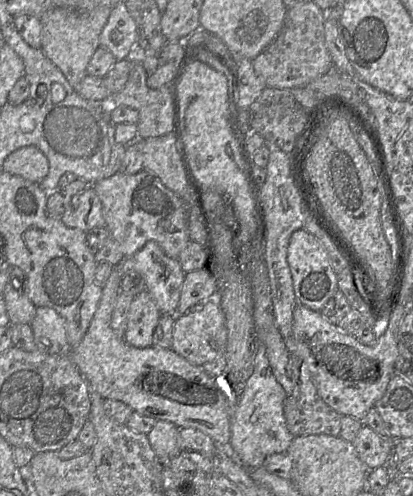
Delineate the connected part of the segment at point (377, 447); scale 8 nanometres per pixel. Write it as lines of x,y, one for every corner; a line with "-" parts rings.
363,425
352,444
368,470
386,466
392,437
383,437
367,425

